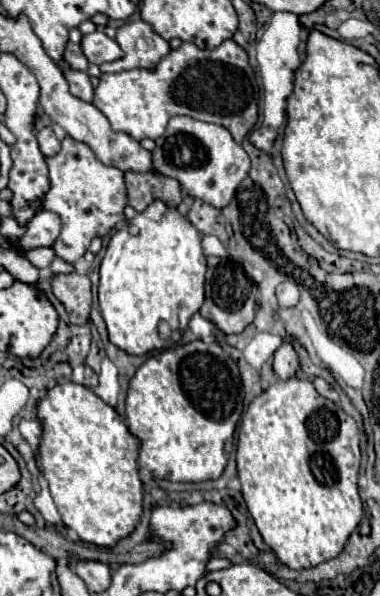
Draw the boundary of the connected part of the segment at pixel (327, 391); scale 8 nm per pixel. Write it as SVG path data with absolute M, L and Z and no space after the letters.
M313 379L313 385L315 385L317 393L319 393L319 395L323 395L325 399L331 399L333 403L337 403L337 401L339 401L337 391L335 391L335 389L325 381L325 379Z

